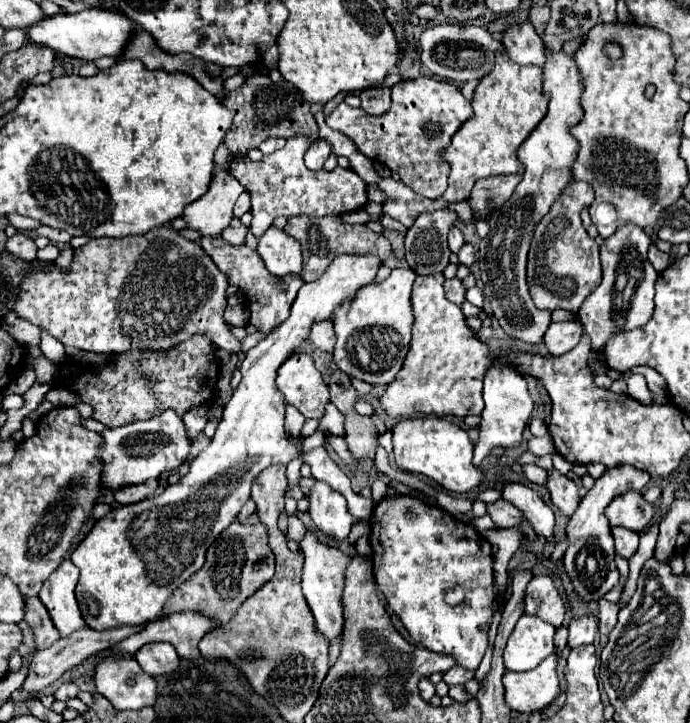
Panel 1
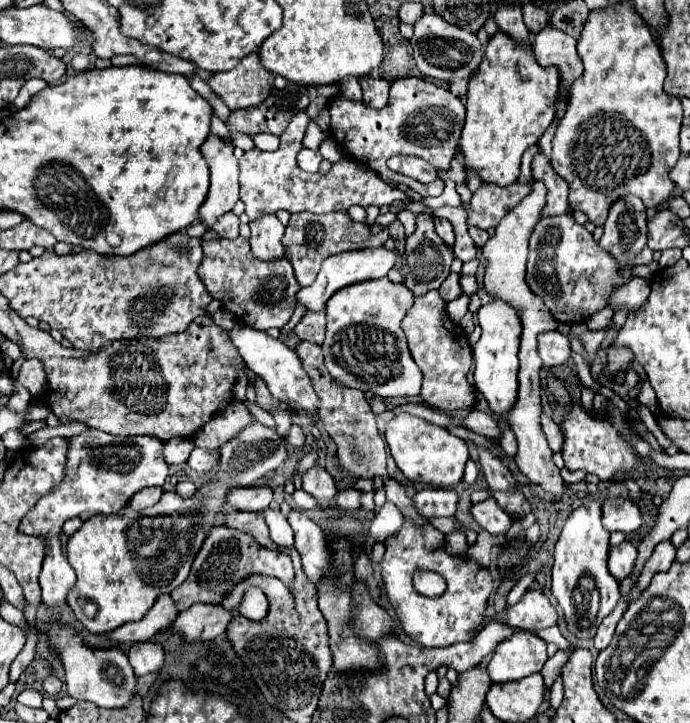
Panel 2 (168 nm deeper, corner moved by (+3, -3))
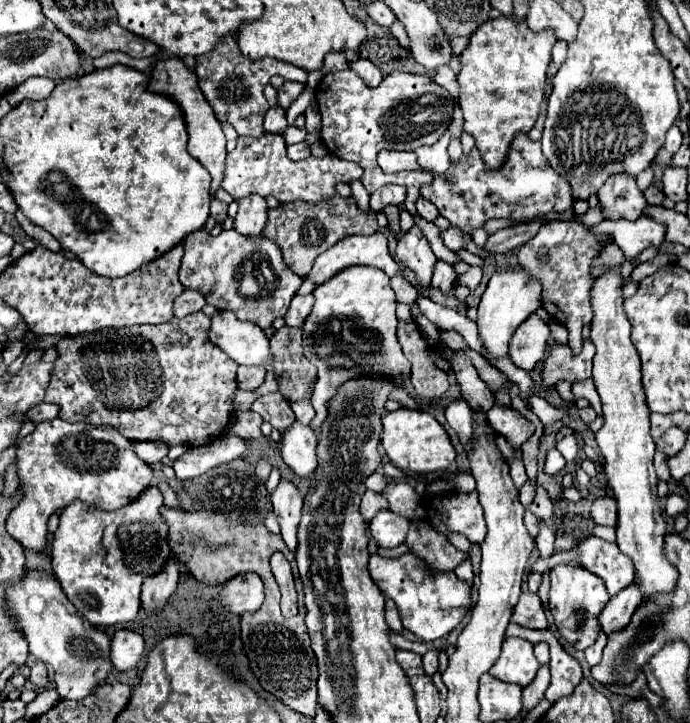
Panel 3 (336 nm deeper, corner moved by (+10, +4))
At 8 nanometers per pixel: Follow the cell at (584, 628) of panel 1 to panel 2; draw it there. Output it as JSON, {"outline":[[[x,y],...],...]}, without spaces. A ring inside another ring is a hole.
{"outline":[[[559,651],[547,659],[547,663],[543,665],[543,671],[541,671],[543,681],[545,681],[545,689],[553,687],[557,675],[561,675],[561,669],[565,663],[567,663],[567,653],[559,653]]]}

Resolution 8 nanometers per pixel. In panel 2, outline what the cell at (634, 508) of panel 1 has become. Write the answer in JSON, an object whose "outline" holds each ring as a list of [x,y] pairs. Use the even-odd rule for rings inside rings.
{"outline":[[[621,497],[607,499],[601,511],[603,511],[603,527],[607,531],[631,533],[631,531],[637,531],[643,523],[643,513],[629,499],[621,499]]]}

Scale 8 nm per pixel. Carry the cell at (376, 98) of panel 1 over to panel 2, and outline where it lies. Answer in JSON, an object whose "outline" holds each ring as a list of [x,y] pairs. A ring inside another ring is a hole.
{"outline":[[[363,75],[359,77],[361,89],[363,89],[363,101],[375,109],[381,109],[387,105],[389,99],[389,81],[373,77],[373,75]]]}

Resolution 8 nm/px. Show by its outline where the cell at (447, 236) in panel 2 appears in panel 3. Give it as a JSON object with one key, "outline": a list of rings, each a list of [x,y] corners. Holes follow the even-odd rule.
{"outline":[[[422,196],[416,200],[416,210],[418,210],[418,214],[420,214],[424,220],[428,220],[428,222],[434,222],[434,220],[440,216],[440,212],[436,210],[436,206],[432,206],[432,202],[424,200]]]}

